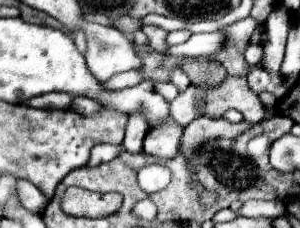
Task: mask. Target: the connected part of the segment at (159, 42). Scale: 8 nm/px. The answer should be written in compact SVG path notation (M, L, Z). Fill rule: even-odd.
M144 26L142 28L144 34L150 38L150 46L156 50L156 52L162 52L162 54L168 54L168 44L166 44L166 36L168 32L158 28L158 26Z

